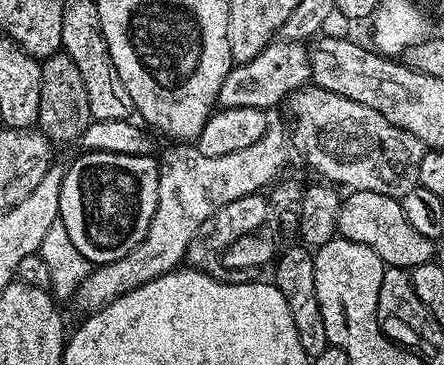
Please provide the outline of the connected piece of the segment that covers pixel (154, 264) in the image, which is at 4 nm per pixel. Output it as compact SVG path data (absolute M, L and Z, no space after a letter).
M274 126L266 130L256 145L236 149L236 153L224 153L224 157L204 157L197 145L170 145L160 155L156 213L146 234L122 253L127 255L119 254L113 261L95 266L74 290L72 303L82 313L98 311L118 296L175 270L183 262L186 249L200 225L213 219L224 205L240 197L265 192L265 187L281 173L289 155L292 155L292 143L287 132L285 135Z

